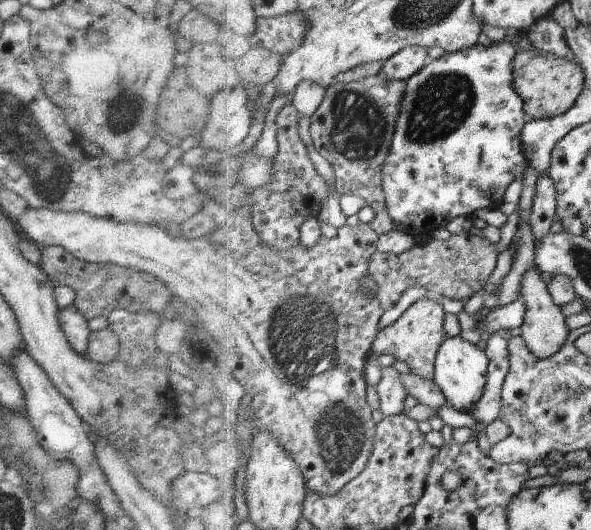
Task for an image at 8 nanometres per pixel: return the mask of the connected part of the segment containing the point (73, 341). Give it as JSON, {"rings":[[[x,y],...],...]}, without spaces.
{"rings":[[[76,305],[68,306],[58,312],[58,322],[71,348],[78,354],[85,356],[88,348],[90,331],[88,321],[77,310]]]}

